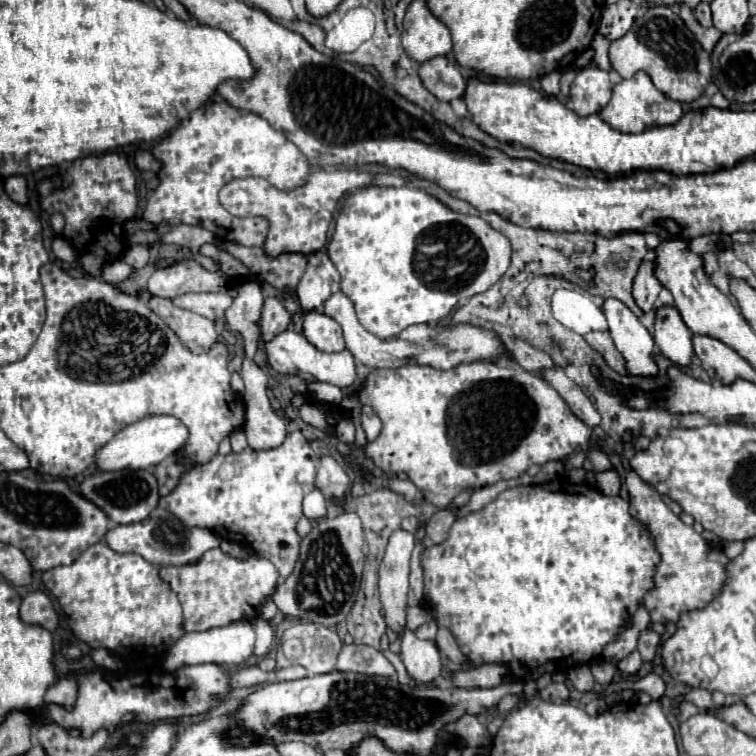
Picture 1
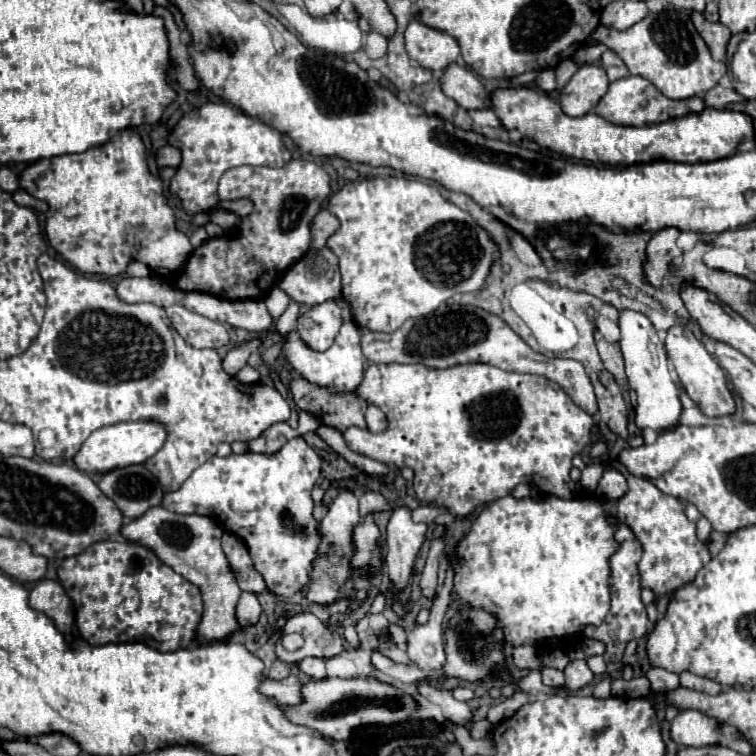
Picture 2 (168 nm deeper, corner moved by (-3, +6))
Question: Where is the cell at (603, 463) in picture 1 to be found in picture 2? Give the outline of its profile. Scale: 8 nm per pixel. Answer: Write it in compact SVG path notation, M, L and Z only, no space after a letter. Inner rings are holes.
M611 460L611 464L604 466L602 463L591 464L582 470L579 484L589 492L594 492L605 470L615 469L627 476L629 492L619 500L619 520L623 520L637 536L643 546L643 558L639 560L639 574L641 586L651 588L655 596L671 594L675 588L691 582L699 568L711 560L705 542L699 542L695 536L695 524L685 516L685 504L675 498L663 494L653 482L647 478L631 476L619 462Z

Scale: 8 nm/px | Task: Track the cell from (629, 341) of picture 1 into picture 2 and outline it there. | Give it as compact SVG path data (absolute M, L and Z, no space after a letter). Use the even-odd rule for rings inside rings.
M633 310L621 312L619 328L621 328L619 346L621 346L623 358L625 358L629 388L637 394L635 424L639 428L653 428L657 432L673 430L679 424L681 400L679 400L679 388L669 372L667 352L665 352L663 340L659 338L657 330L647 320L647 316L643 316L641 312L633 312Z

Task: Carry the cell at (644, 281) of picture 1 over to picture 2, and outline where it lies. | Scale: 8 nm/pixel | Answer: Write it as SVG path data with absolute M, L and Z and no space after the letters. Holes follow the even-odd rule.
M663 228L653 234L653 238L647 244L647 282L659 286L663 282L663 276L667 274L667 268L673 260L677 260L679 228Z

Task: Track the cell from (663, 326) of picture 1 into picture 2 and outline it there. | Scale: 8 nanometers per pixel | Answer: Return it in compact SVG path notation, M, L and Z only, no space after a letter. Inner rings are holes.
M683 326L669 328L667 338L665 338L665 348L667 348L667 356L669 356L671 364L675 366L679 382L683 384L689 398L701 408L701 412L707 418L735 414L737 406L735 406L735 398L733 398L731 390L727 388L727 372L719 366L717 358L707 352L707 348L695 338L695 334L689 328L683 328Z

